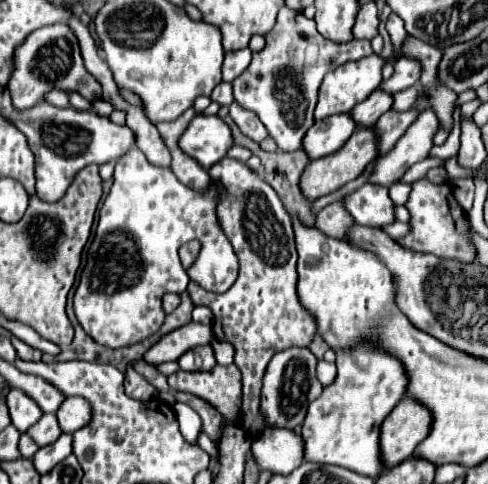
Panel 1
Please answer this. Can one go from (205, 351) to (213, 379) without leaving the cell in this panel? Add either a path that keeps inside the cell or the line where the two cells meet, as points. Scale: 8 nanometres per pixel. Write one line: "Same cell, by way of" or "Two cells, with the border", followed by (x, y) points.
Two cells, with the border (181, 369), (188, 372), (208, 371), (211, 370), (214, 366), (216, 366), (217, 363)

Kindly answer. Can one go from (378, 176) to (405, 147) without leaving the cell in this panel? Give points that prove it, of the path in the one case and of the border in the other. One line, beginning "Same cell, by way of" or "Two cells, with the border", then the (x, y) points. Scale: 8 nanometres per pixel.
Same cell, by way of (395, 163)

